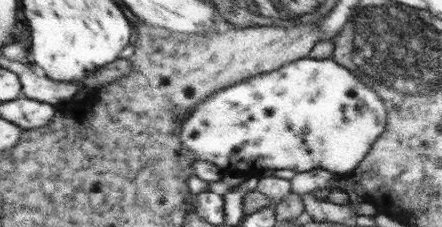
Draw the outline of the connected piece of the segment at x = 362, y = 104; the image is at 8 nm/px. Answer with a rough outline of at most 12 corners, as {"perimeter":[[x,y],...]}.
{"perimeter":[[333,57],[202,101],[191,153],[221,169],[356,171],[384,99]]}

